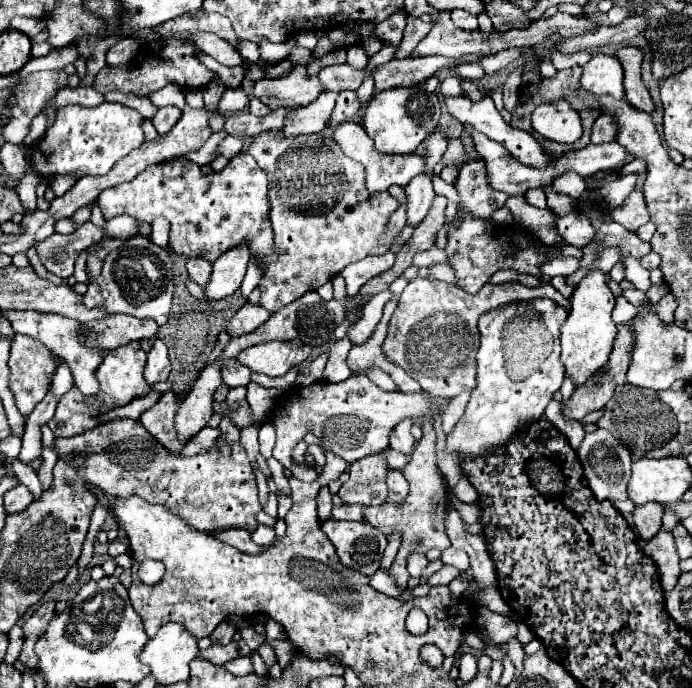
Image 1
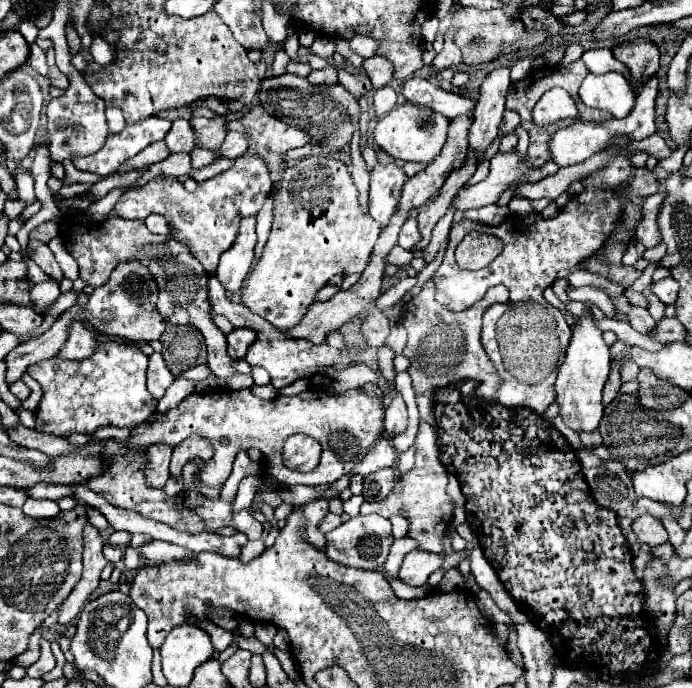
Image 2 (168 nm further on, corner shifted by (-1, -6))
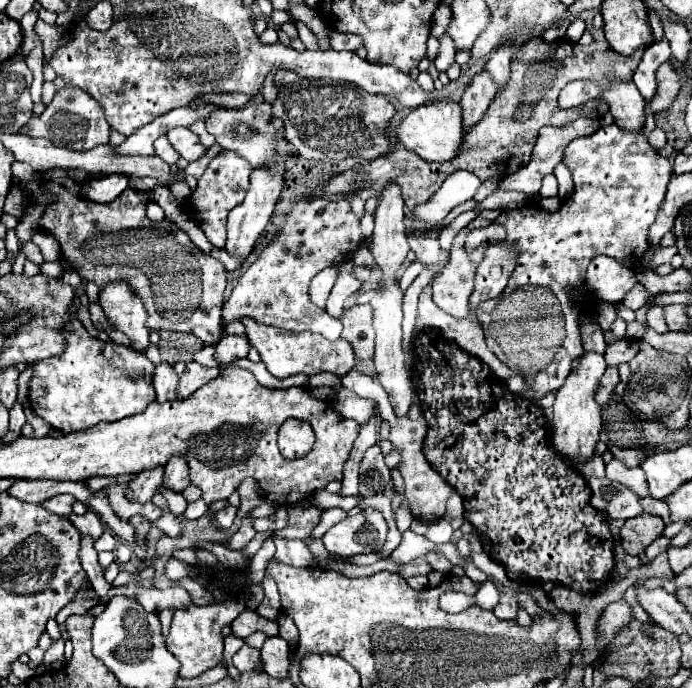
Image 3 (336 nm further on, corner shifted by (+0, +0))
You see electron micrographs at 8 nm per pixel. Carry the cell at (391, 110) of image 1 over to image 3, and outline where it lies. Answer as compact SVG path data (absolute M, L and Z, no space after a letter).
M433 101L429 105L421 105L399 123L395 137L405 149L415 151L425 161L451 161L451 157L457 157L463 143L461 105L453 101Z

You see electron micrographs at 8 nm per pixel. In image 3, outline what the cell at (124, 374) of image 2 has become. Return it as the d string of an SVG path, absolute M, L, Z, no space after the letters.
M71 303L71 321L65 327L65 351L59 357L49 357L35 363L35 373L29 381L29 401L33 411L61 433L89 429L101 421L119 421L143 413L155 401L153 369L155 365L131 347L93 339L81 321L75 317Z

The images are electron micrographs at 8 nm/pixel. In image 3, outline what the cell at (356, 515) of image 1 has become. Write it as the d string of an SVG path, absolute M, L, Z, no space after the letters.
M289 507L289 521L287 527L281 531L273 531L269 537L283 537L283 539L305 539L311 529L319 523L321 511L317 507L311 509L299 509L295 511L295 507Z

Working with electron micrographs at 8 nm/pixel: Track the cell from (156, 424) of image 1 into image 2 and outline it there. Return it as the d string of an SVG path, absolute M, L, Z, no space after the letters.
M154 443L148 447L150 459L148 459L148 485L150 487L164 487L166 479L170 477L168 465L172 457L172 447L166 447L166 443Z

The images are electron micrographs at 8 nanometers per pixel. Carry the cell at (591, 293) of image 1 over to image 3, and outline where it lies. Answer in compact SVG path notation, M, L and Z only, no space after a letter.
M585 353L579 359L577 369L571 371L565 385L559 389L553 405L553 449L561 453L569 463L581 465L595 455L595 447L601 431L601 405L595 401L595 389L599 377L605 373L607 363L599 353Z

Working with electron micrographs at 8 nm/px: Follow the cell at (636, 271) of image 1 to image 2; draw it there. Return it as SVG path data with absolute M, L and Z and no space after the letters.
M650 285L642 291L642 295L648 299L648 311L650 311L650 315L652 315L656 321L660 321L660 319L664 317L664 303L662 303L654 293L650 293Z

